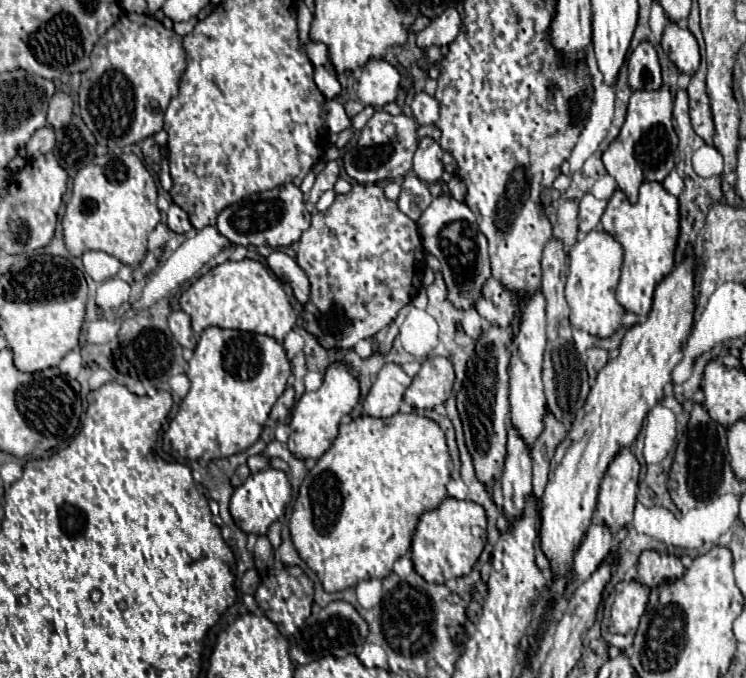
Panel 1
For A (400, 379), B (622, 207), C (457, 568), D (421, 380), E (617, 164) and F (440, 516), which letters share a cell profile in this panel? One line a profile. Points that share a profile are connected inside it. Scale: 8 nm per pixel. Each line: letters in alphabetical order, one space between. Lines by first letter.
A
B
C F
D
E

